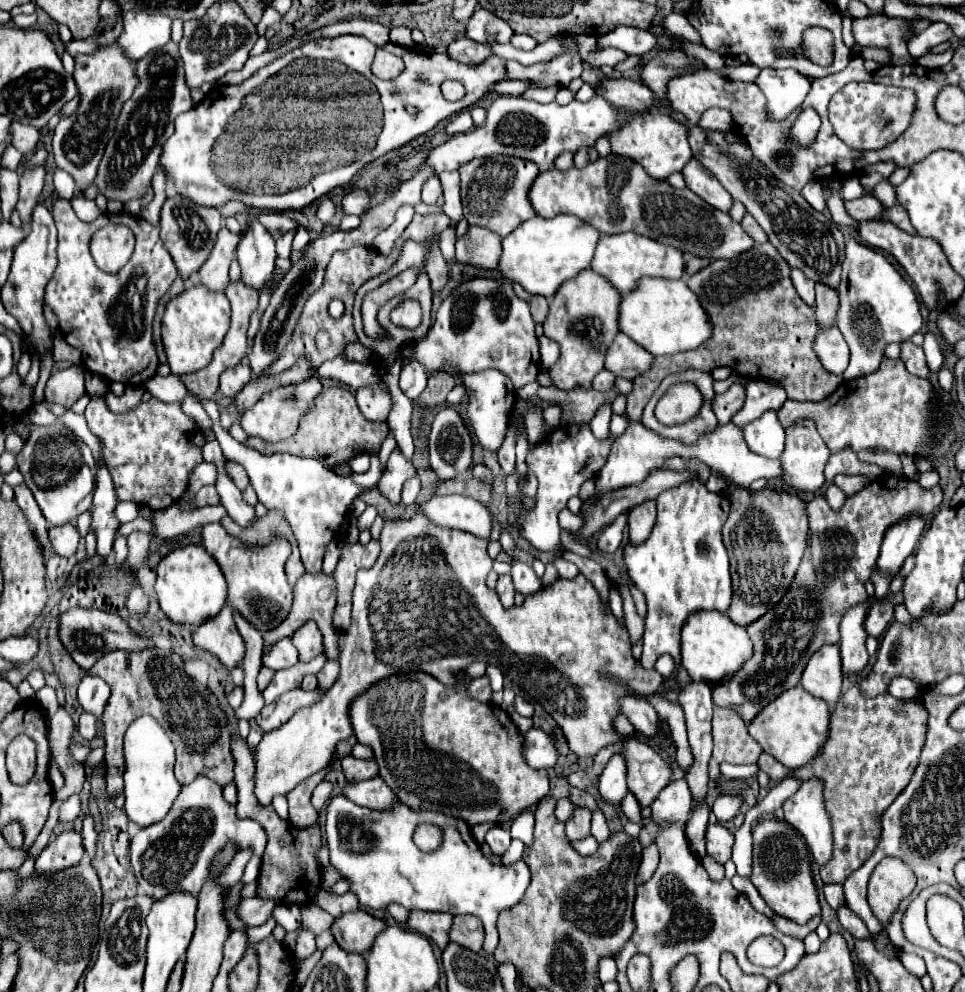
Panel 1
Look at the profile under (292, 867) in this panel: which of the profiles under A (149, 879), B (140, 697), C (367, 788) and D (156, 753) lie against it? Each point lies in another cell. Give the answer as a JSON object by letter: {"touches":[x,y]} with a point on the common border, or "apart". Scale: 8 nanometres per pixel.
{"A":{"touches":[258,823]},"B":{"touches":[233,758]},"C":"apart","D":"apart"}

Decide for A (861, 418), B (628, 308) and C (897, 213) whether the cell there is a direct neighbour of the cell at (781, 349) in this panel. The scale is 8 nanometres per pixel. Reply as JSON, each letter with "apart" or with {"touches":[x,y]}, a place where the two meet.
{"A":{"touches":[815,400]},"B":{"touches":[704,313]},"C":"apart"}

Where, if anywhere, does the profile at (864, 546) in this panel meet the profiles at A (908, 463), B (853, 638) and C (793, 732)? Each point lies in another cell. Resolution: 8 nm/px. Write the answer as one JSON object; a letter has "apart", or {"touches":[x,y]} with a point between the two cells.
{"A":{"touches":[909,478]},"B":{"touches":[843,617]},"C":{"touches":[759,711]}}

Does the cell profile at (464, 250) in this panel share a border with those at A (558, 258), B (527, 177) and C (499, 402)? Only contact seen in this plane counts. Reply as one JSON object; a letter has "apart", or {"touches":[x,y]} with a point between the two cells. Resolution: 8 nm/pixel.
{"A":{"touches":[500,252]},"B":{"touches":[486,229]},"C":"apart"}

